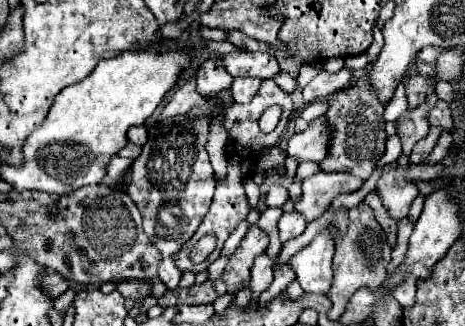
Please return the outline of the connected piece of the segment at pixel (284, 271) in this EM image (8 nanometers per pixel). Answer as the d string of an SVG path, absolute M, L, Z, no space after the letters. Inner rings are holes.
M281 264L281 266L277 266L277 268L275 268L275 280L273 280L271 286L259 296L259 304L265 306L271 298L279 296L279 294L287 288L287 284L289 284L291 280L295 280L295 272L291 270L291 266L289 266L289 264Z

